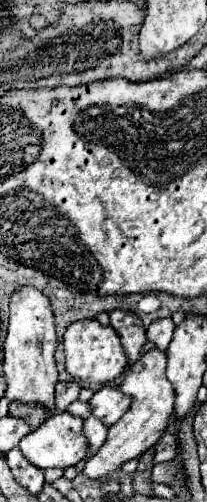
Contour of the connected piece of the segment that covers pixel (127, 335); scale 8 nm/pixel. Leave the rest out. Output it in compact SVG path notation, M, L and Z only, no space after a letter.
M114 310L108 316L110 316L112 328L118 332L122 346L128 354L128 364L134 364L140 358L142 346L146 342L146 330L142 320L128 310Z

